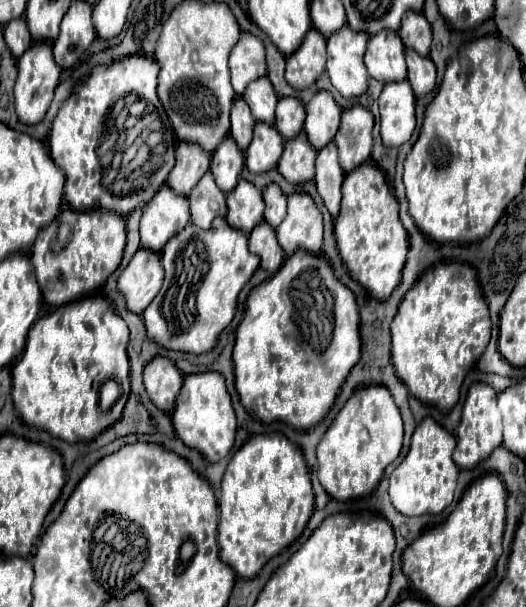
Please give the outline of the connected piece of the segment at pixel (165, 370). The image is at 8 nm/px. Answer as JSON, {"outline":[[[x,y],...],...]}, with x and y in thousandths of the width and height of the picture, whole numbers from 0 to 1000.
{"outline":[[[300,586],[274,606],[274,636],[281,643],[281,652],[316,682],[327,682],[346,629],[350,619],[319,590]]]}

